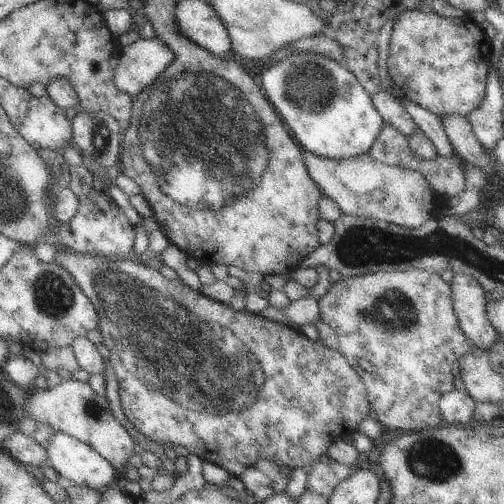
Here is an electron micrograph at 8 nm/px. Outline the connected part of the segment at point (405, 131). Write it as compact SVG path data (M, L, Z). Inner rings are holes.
M384 89L376 92L371 98L378 114L385 123L396 127L408 140L419 131L419 126L404 110L396 96L387 93Z

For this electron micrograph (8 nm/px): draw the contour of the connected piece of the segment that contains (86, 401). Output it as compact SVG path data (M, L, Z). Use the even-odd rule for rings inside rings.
M63 379L60 383L46 390L38 387L32 389L30 398L24 405L27 416L36 422L42 421L50 424L55 432L72 435L89 444L100 453L102 458L111 462L116 470L124 473L136 458L135 441L112 414L108 399L98 395L89 383L74 379Z

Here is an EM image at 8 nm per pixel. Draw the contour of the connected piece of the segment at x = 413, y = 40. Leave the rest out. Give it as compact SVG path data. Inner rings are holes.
M414 8L401 13L393 25L388 74L399 90L422 108L439 117L465 117L485 101L490 50L491 38L466 16L443 17Z

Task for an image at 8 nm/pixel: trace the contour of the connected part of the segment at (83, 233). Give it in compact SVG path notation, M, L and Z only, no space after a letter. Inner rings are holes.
M94 187L79 198L76 214L58 228L58 242L61 246L76 252L98 255L109 258L124 259L133 249L137 237L135 228L124 211L113 201L113 198L105 194L105 191L96 190Z

